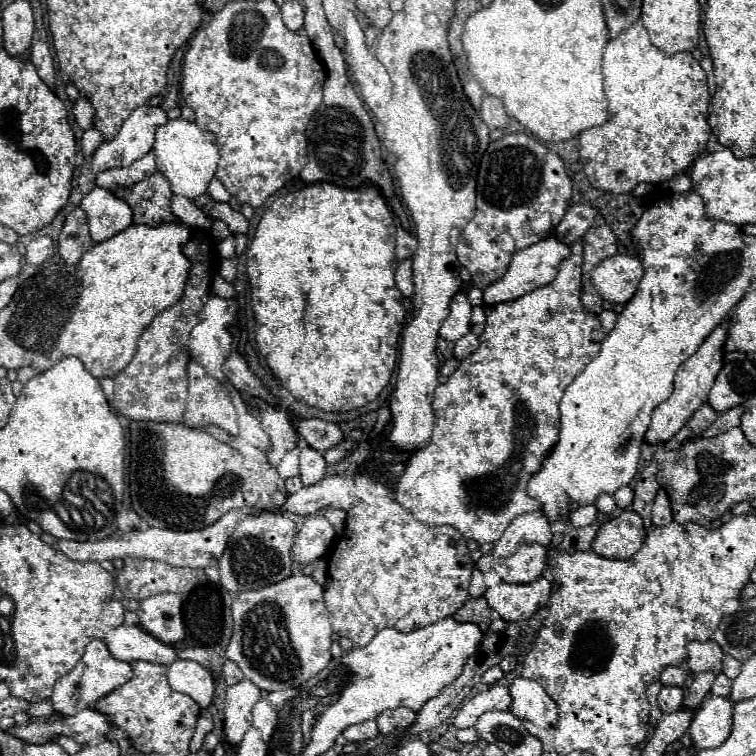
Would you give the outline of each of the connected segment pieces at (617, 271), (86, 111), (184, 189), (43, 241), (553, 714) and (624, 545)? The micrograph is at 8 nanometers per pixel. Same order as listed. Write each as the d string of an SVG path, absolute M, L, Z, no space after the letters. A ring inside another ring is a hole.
M623 253L605 259L591 273L591 281L595 283L599 295L613 303L627 303L635 295L641 277L641 261Z
M81 97L73 103L73 115L77 117L77 123L81 129L89 129L89 127L93 127L95 107L87 101L87 97Z
M181 117L169 119L157 129L153 151L157 155L157 169L167 177L175 195L183 195L191 201L197 201L201 195L205 195L219 163L219 147L215 145L215 137L211 137L211 133L199 129L197 123L185 121Z
M39 235L27 245L25 257L27 257L27 263L41 265L51 257L51 253L53 253L53 239L49 235Z
M515 679L509 687L513 697L511 711L519 719L527 719L537 727L551 727L557 721L557 703L545 693L545 689L531 679Z
M623 511L599 529L593 551L603 557L631 559L641 549L643 539L643 519L635 511Z

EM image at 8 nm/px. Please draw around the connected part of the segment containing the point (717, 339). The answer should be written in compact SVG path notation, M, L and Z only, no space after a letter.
M721 323L699 347L699 351L695 355L691 355L679 369L675 375L675 391L673 395L663 401L659 407L655 407L653 417L651 417L651 425L645 433L645 441L649 443L663 443L675 437L675 433L691 419L691 415L699 409L699 405L703 401L707 401L707 393L715 381L715 375L719 373L721 367L721 355L723 355L723 345L727 339L727 323Z

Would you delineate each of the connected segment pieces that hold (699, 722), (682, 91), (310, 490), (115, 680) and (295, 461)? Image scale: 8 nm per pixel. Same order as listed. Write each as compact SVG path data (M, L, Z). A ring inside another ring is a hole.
M707 695L691 721L691 737L697 749L719 747L733 729L733 701L729 697Z
M635 21L635 25L629 25L627 29L623 29L621 33L617 33L605 47L605 53L603 53L603 77L605 77L605 97L607 97L607 113L609 113L609 119L601 125L595 125L595 127L589 127L585 129L581 135L579 135L579 155L583 159L583 171L587 175L587 179L591 181L593 187L601 189L601 191L611 191L611 193L625 193L625 191L633 191L641 181L647 181L647 183L665 183L669 179L673 179L677 173L683 173L685 169L689 169L707 149L707 141L711 137L711 129L709 129L709 123L707 123L707 113L709 113L709 103L711 103L711 91L707 87L707 81L705 81L705 71L701 69L699 61L693 59L693 55L689 51L681 51L681 53L675 53L675 55L667 55L663 53L659 47L655 47L651 41L649 41L649 35L647 35L647 29L643 27L641 21Z
M325 475L323 481L303 487L293 495L287 495L281 511L289 511L295 515L315 515L329 505L347 511L351 509L351 505L355 505L355 497L347 489L341 489L343 483L343 477Z
M93 639L85 651L83 651L83 657L81 661L75 665L75 669L71 669L67 675L63 675L57 683L55 683L55 689L53 689L53 695L51 695L51 703L53 703L53 709L57 715L75 715L79 713L81 709L87 709L91 707L97 699L101 699L103 695L107 695L109 691L121 687L123 683L127 683L129 679L133 677L133 669L127 661L121 661L121 659L115 659L105 641L103 639Z
M299 439L299 445L293 451L289 451L283 457L283 461L277 465L277 473L281 479L289 479L293 475L299 475L299 451L301 451L301 447L303 447L303 439Z

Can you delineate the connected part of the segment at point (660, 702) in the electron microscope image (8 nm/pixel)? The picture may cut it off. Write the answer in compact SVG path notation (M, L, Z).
M663 687L657 697L657 707L663 713L673 713L683 707L683 689L681 687Z

